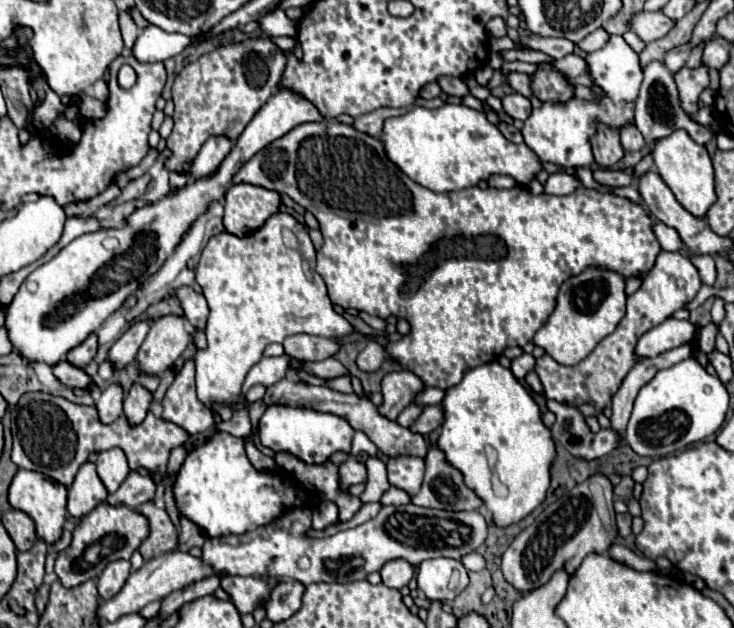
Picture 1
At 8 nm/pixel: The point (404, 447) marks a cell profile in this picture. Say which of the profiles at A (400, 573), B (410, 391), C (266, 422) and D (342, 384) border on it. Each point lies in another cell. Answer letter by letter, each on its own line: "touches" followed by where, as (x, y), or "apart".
A: apart
B: touches (383, 415)
C: touches (317, 411)
D: touches (337, 390)

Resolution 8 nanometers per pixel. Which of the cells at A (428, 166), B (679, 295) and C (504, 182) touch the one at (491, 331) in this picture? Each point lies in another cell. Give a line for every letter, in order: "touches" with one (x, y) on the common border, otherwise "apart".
A: touches (415, 181)
B: touches (653, 264)
C: touches (501, 189)

